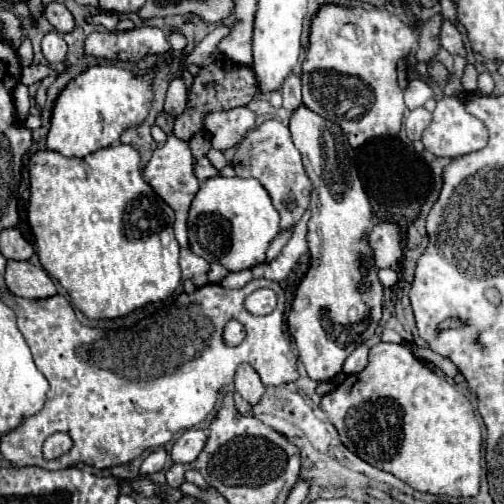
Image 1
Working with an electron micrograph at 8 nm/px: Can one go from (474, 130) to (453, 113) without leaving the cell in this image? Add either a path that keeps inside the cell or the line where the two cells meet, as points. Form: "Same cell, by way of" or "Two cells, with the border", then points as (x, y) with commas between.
Same cell, by way of (466, 120)

